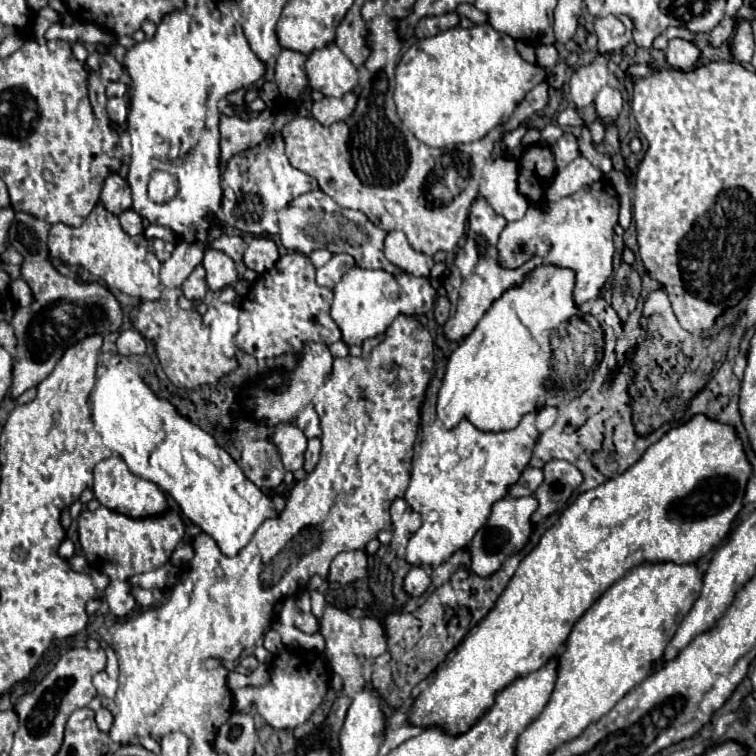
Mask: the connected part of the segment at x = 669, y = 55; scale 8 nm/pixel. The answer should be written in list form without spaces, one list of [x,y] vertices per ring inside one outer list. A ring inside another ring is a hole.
[[[680,38],[670,40],[664,54],[668,64],[678,70],[692,70],[700,58],[700,50],[694,46],[694,42],[680,40]]]

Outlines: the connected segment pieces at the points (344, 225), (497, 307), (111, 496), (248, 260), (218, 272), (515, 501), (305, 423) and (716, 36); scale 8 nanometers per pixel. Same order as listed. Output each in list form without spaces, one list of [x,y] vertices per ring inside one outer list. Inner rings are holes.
[[[314,190],[306,194],[302,194],[296,197],[282,212],[280,212],[280,242],[284,244],[284,248],[288,250],[296,250],[296,252],[302,252],[302,254],[310,254],[312,250],[318,250],[318,248],[328,248],[332,252],[348,252],[350,256],[354,256],[356,264],[360,268],[380,268],[380,270],[386,270],[390,274],[398,274],[402,270],[398,270],[394,264],[390,264],[384,256],[384,238],[386,238],[386,232],[378,226],[374,226],[363,212],[358,210],[343,209],[343,212],[335,210],[335,202],[328,195],[324,194],[322,190]]]
[[[540,264],[524,276],[522,284],[506,290],[486,310],[486,314],[476,324],[472,334],[468,334],[448,358],[446,374],[436,404],[438,418],[444,422],[446,428],[454,428],[462,418],[468,418],[476,428],[486,432],[512,430],[518,426],[524,414],[536,410],[538,398],[546,398],[546,404],[556,404],[562,402],[564,398],[578,396],[568,394],[564,388],[556,386],[552,378],[552,346],[550,346],[552,330],[570,316],[580,314],[580,308],[574,302],[574,286],[576,286],[576,272],[572,268]]]
[[[112,456],[102,460],[96,468],[94,468],[94,496],[100,500],[102,506],[128,514],[132,518],[144,518],[144,516],[156,516],[166,512],[166,496],[164,492],[160,492],[160,488],[144,478],[134,476],[128,466],[124,464],[122,458]]]
[[[262,236],[252,238],[244,252],[244,264],[256,270],[258,274],[270,270],[278,262],[278,258],[280,254],[278,254],[276,242],[272,238],[262,238]]]
[[[208,248],[204,252],[202,266],[206,268],[206,284],[212,292],[222,290],[238,280],[238,272],[232,258],[224,256],[224,252],[216,252],[214,248]]]
[[[506,496],[506,498],[498,500],[492,506],[492,514],[490,514],[486,526],[476,532],[474,540],[468,546],[470,552],[472,552],[472,564],[470,564],[470,568],[478,576],[490,576],[490,574],[494,574],[508,556],[518,554],[526,546],[526,542],[528,542],[528,538],[532,534],[532,528],[534,528],[532,514],[536,512],[536,508],[538,508],[538,500],[534,496],[526,496],[526,498]]]
[[[300,410],[298,416],[296,416],[296,422],[294,422],[308,438],[318,438],[322,434],[320,430],[320,418],[314,410]]]
[[[724,18],[712,32],[710,32],[710,44],[714,48],[720,48],[724,42],[728,42],[734,34],[734,24],[730,18]]]

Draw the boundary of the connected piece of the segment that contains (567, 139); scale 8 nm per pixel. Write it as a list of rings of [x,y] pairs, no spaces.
[[[564,134],[564,136],[552,146],[552,154],[554,154],[554,166],[556,166],[556,170],[566,168],[576,156],[580,156],[576,136],[574,136],[574,134]]]

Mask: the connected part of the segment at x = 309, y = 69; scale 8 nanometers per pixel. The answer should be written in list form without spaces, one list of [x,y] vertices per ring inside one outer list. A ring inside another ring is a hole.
[[[334,42],[308,54],[304,70],[310,88],[322,92],[324,96],[342,98],[358,84],[356,66],[342,54],[342,50]]]

